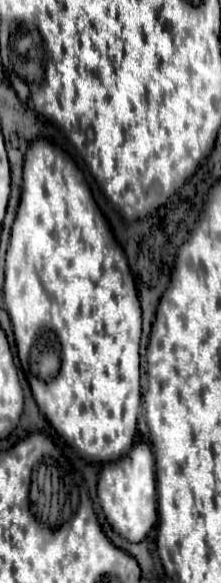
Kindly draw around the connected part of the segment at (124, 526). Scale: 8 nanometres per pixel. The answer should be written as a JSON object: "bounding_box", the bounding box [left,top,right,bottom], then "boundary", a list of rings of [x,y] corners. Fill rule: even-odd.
{"bounding_box":[97,443,157,543],"boundary":[[[137,443],[125,457],[103,465],[97,481],[97,499],[111,529],[131,543],[139,543],[157,523],[155,461],[147,443]]]}

